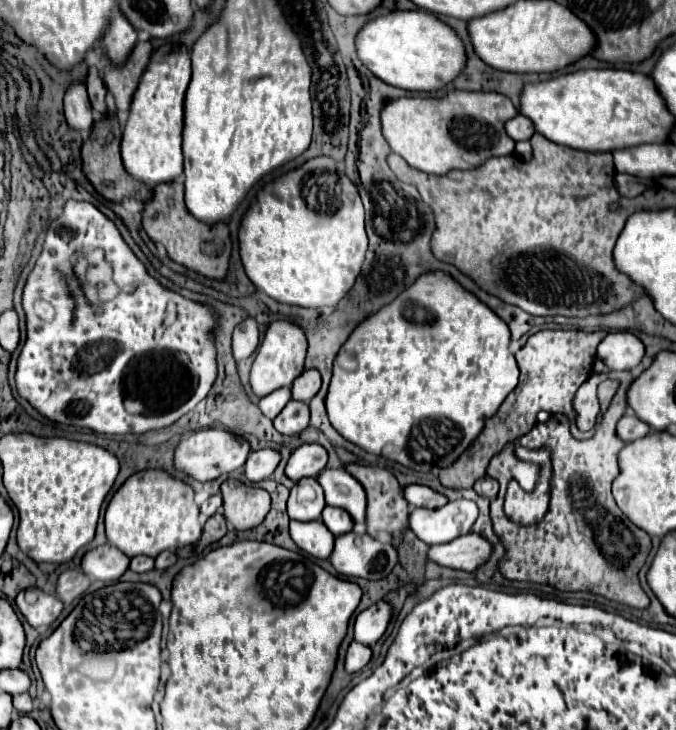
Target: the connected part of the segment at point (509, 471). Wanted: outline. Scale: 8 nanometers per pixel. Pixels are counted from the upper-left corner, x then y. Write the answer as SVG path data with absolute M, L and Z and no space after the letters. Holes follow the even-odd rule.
M630 371L616 373L616 379L620 381L618 393L612 399L610 409L604 413L602 421L596 425L600 415L600 403L598 403L598 385L606 379L606 375L594 375L590 377L576 393L574 409L578 411L578 427L582 431L590 431L594 427L596 433L592 439L578 441L570 433L570 421L564 415L552 415L546 423L536 423L530 433L516 439L514 443L508 443L498 455L494 455L488 475L494 477L500 483L498 497L490 503L490 519L494 533L500 537L506 555L500 559L498 567L500 573L506 579L512 581L530 581L530 583L544 583L550 587L556 587L560 591L588 591L602 595L610 601L618 601L636 609L644 609L650 605L648 595L640 587L638 573L642 565L646 563L646 557L652 549L650 537L646 531L636 527L614 503L610 485L614 477L618 475L618 463L616 455L624 447L622 439L616 435L616 423L626 413L626 393L630 389ZM516 445L524 447L550 447L552 449L552 465L554 465L554 481L552 481L552 507L548 509L546 517L538 525L516 525L506 517L503 510L504 498L508 481L516 479L520 487L530 493L534 490L539 474L539 466L528 461L520 461L514 455ZM574 489L580 489L580 497L584 493L586 499L596 499L578 503ZM590 493L590 495L588 495ZM572 519L576 521L576 529Z

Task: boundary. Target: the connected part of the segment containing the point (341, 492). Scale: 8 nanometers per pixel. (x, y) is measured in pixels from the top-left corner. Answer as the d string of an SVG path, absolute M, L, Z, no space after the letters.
M324 469L318 475L318 483L326 493L328 505L346 509L354 523L366 521L366 493L346 469Z

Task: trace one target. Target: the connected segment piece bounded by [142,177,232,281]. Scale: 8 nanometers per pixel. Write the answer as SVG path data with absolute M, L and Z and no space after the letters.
M178 177L174 183L164 183L154 187L154 197L144 205L142 225L148 233L148 237L154 243L162 243L168 251L168 257L176 261L178 265L184 265L186 269L196 271L198 275L204 275L208 279L222 281L228 273L230 255L232 255L232 239L228 227L208 227L200 221L196 221L186 205L184 205L184 187L182 179Z

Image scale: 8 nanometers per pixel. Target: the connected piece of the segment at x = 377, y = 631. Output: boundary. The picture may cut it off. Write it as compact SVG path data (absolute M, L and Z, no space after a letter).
M378 601L376 605L362 611L354 623L354 641L362 645L374 645L384 635L390 615L392 609L386 601Z

